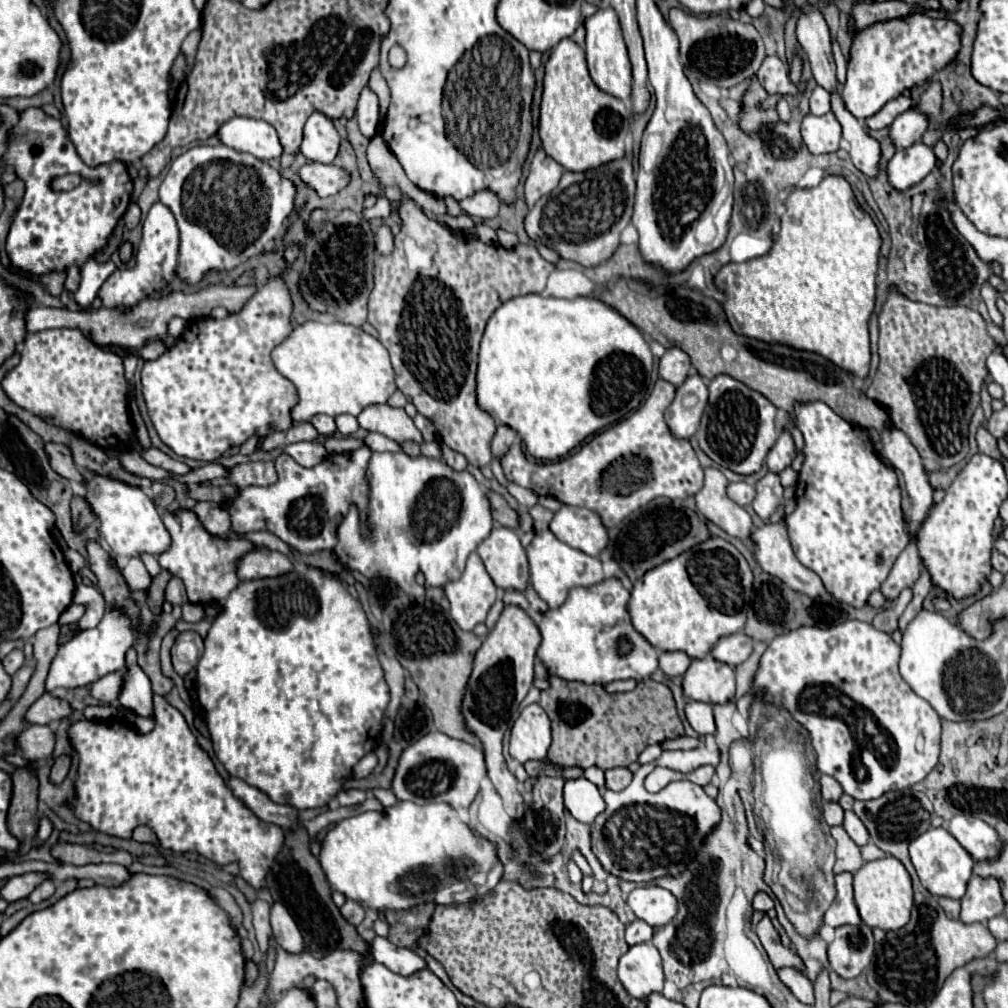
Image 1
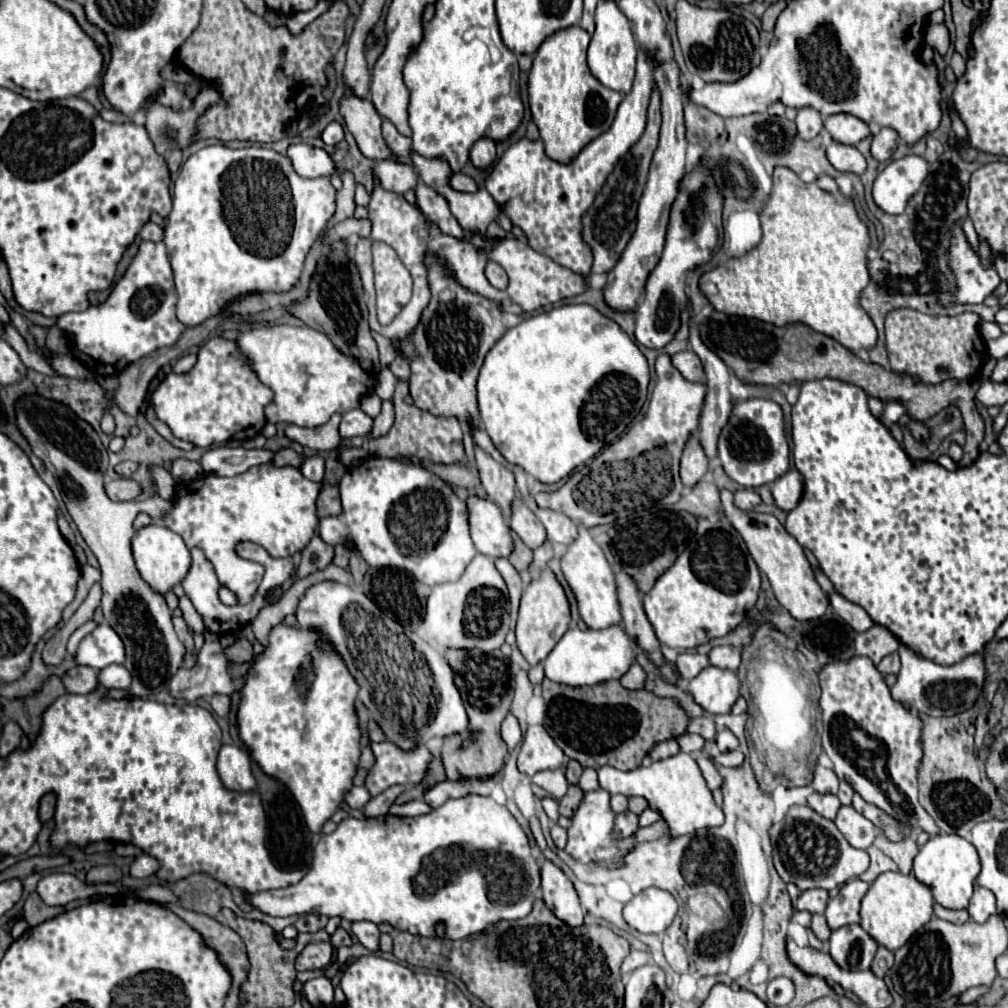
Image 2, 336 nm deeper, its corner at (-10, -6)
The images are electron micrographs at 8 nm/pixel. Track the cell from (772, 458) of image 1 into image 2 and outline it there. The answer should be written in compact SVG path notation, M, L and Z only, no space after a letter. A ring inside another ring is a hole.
M797 469L787 471L781 479L773 481L769 485L775 505L783 511L791 511L797 507L797 503L801 501L801 493L803 493L803 479L801 473Z

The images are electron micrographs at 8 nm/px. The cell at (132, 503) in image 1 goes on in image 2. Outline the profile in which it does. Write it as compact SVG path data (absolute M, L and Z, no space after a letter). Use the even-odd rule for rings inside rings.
M161 523L155 525L147 525L143 527L139 533L135 533L133 537L133 555L135 555L135 563L137 569L143 577L143 581L157 593L165 595L167 591L171 591L177 583L181 583L191 567L191 555L189 549L185 547L183 539L169 531L167 527L161 527Z

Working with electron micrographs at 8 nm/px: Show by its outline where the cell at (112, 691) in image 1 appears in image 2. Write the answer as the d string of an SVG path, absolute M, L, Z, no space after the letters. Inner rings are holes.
M77 665L65 673L63 685L67 693L89 693L97 687L97 671L93 671L91 667Z

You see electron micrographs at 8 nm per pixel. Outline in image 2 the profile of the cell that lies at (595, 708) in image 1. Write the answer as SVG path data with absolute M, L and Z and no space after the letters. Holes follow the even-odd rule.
M549 679L543 681L543 699L547 701L547 721L545 729L553 737L553 741L563 749L569 759L581 763L581 767L601 767L611 765L621 771L629 771L641 765L641 759L661 741L675 739L683 735L687 729L687 715L673 699L657 697L645 689L631 691L621 687L619 681L603 681L591 687L569 687L561 683L553 683Z

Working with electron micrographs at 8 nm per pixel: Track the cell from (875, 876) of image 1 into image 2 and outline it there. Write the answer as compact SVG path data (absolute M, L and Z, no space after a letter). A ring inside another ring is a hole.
M881 873L869 887L861 901L861 927L877 939L877 943L889 951L903 947L909 937L921 929L933 915L933 895L931 889L915 879L915 875L903 873Z

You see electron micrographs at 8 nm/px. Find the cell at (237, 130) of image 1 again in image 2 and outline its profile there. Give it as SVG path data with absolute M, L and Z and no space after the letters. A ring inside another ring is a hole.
M295 143L289 147L287 155L293 161L295 171L307 179L331 177L337 171L335 161L331 159L331 155L325 149L317 149L317 147L305 145L305 143Z

